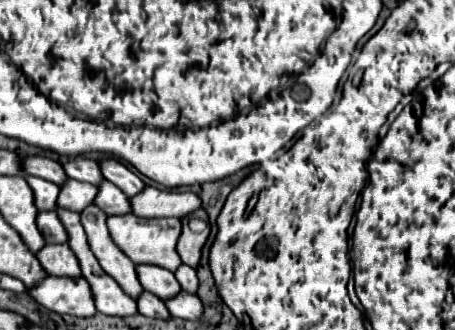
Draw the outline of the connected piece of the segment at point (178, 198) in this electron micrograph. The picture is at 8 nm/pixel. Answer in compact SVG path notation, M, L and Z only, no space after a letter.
M146 186L130 198L130 206L140 218L182 218L200 208L200 198L192 192L168 192Z

